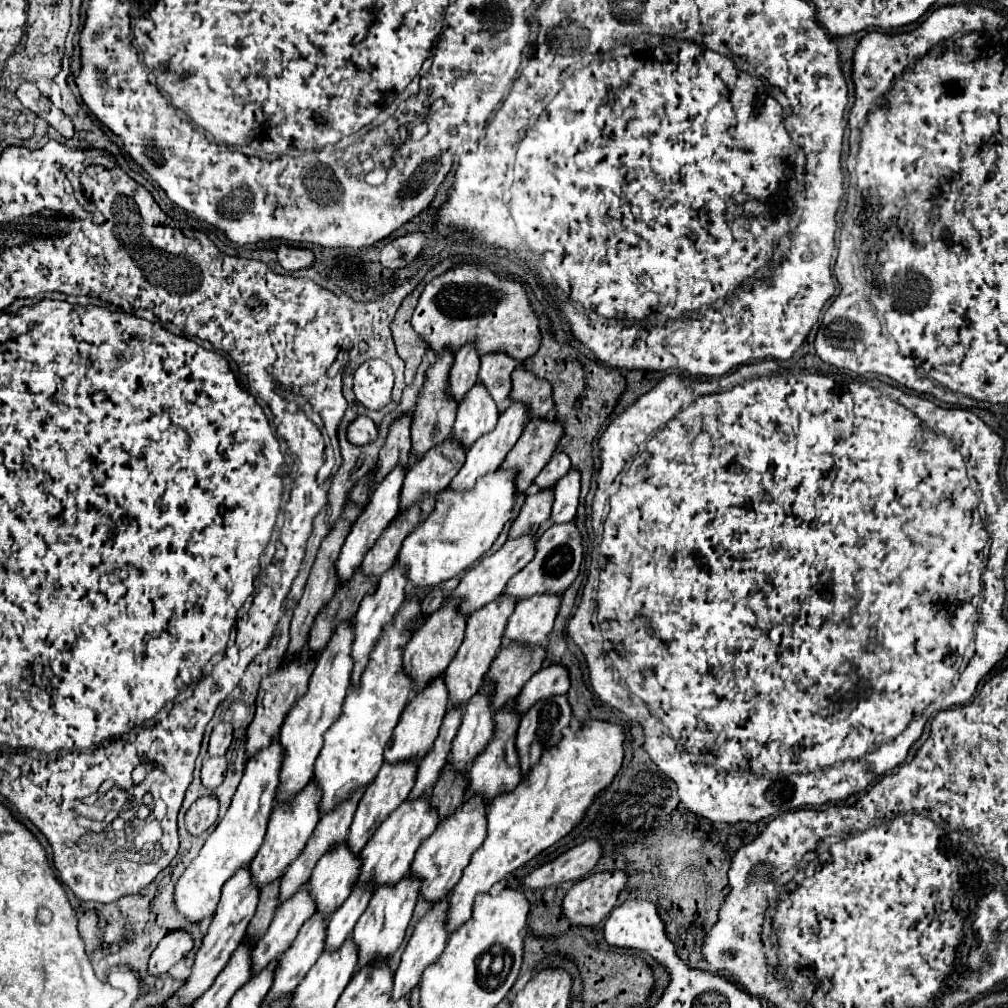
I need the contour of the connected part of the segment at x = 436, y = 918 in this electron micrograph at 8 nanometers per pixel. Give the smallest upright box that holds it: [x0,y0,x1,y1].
[394,897,448,999]

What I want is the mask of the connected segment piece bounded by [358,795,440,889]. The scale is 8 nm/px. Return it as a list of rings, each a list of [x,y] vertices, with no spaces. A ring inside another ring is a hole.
[[[430,795],[420,797],[420,799],[406,799],[396,811],[390,813],[390,817],[386,817],[382,821],[382,825],[376,829],[372,839],[362,849],[362,853],[360,853],[362,869],[360,869],[358,883],[372,881],[374,889],[378,889],[382,883],[392,885],[392,883],[400,881],[404,877],[404,873],[408,873],[416,849],[436,829],[438,823],[440,823],[440,817],[438,817],[436,809],[432,809],[432,805],[430,805]]]

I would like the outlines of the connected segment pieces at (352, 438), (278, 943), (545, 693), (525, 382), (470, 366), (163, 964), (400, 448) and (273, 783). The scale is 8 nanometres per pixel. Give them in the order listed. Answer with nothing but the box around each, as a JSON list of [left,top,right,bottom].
[[346,415,376,445],[252,883,314,973],[516,663,570,715],[512,365,554,415],[450,343,480,401],[150,931,192,975],[374,415,410,485],[176,739,282,921]]

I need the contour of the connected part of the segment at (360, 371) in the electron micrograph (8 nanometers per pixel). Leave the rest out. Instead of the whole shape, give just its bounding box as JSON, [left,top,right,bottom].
[354,359,392,411]

